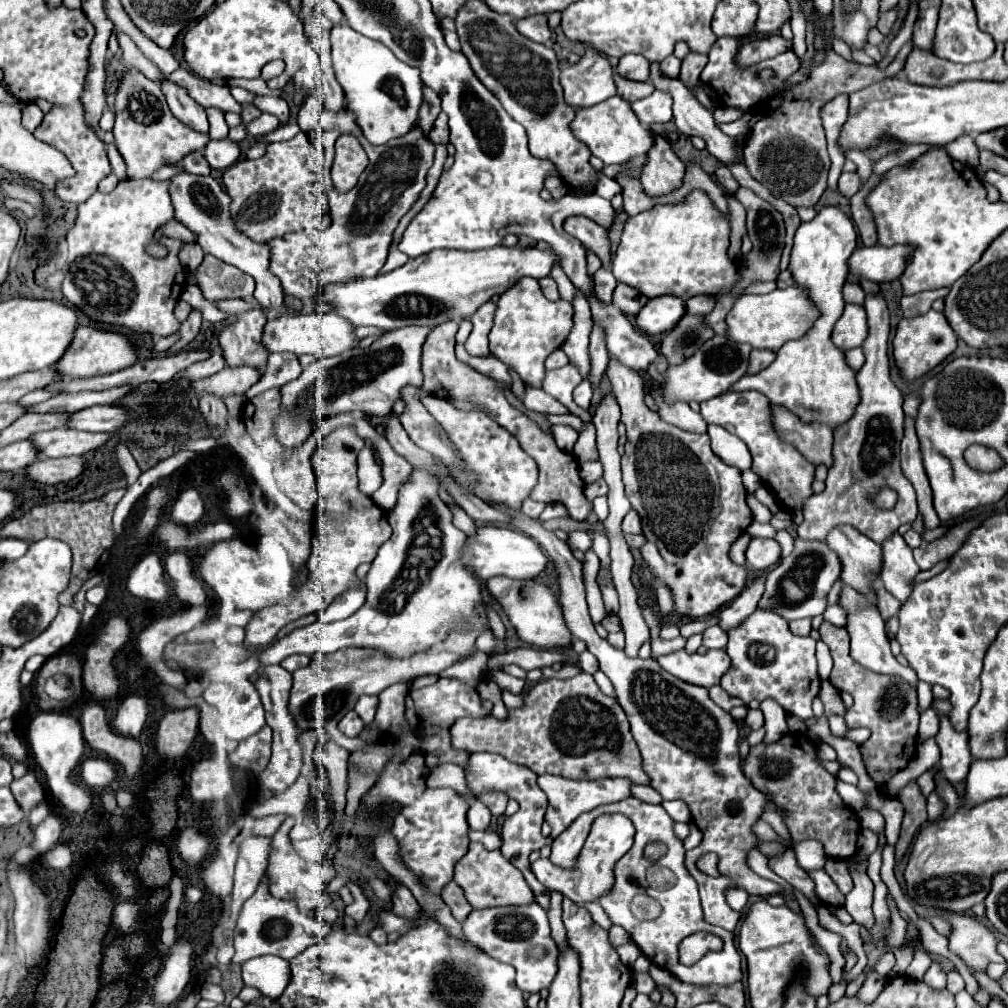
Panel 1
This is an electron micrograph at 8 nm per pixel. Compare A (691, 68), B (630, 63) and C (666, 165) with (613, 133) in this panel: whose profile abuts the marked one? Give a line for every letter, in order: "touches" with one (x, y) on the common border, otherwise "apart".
A: apart
B: apart
C: touches (652, 143)

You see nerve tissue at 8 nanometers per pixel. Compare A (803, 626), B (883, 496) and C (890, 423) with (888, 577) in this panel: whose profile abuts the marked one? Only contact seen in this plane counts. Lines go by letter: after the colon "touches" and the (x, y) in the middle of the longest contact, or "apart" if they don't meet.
A: apart
B: apart
C: touches (888, 538)

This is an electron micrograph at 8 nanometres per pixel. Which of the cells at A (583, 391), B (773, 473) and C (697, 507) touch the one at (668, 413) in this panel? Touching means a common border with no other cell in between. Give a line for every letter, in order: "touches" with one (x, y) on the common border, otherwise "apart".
A: apart
B: touches (703, 418)
C: touches (678, 427)

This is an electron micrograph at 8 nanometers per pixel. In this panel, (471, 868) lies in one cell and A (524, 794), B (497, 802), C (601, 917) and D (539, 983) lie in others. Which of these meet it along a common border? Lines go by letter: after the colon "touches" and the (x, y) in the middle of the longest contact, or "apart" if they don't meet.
A: touches (520, 872)
B: apart
C: apart
D: touches (502, 905)

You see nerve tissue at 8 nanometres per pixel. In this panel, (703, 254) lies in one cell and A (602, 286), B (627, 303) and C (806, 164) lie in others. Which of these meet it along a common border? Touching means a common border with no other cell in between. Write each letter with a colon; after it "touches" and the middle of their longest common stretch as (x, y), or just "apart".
A: touches (612, 273)
B: touches (634, 288)
C: apart

